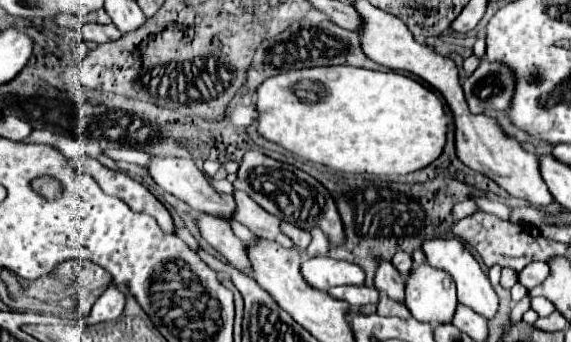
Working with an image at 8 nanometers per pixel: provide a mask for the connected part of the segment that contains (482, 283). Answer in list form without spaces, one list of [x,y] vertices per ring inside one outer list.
[[[428,239],[422,243],[422,251],[426,255],[426,261],[432,267],[440,267],[444,271],[448,271],[458,287],[458,301],[464,303],[466,307],[474,309],[476,313],[484,315],[486,319],[492,319],[496,315],[498,309],[498,297],[486,277],[486,273],[482,271],[480,263],[472,257],[472,253],[464,247],[464,243],[460,239]]]

